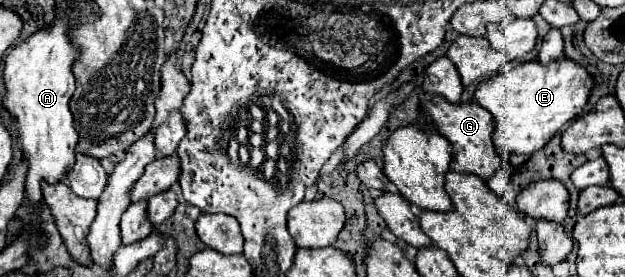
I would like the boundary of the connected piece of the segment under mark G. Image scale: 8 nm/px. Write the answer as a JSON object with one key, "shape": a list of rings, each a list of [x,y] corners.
{"shape":[[[433,96],[423,110],[431,116],[433,126],[451,142],[453,146],[453,160],[451,160],[451,170],[455,172],[469,172],[485,182],[493,178],[505,164],[505,158],[499,158],[499,152],[495,150],[493,144],[493,116],[479,104],[451,104],[443,96]]]}

